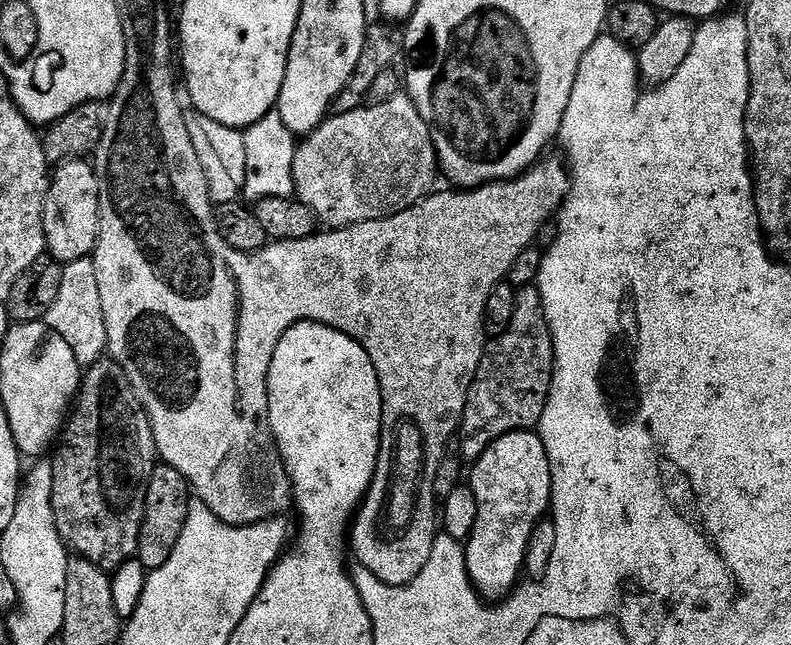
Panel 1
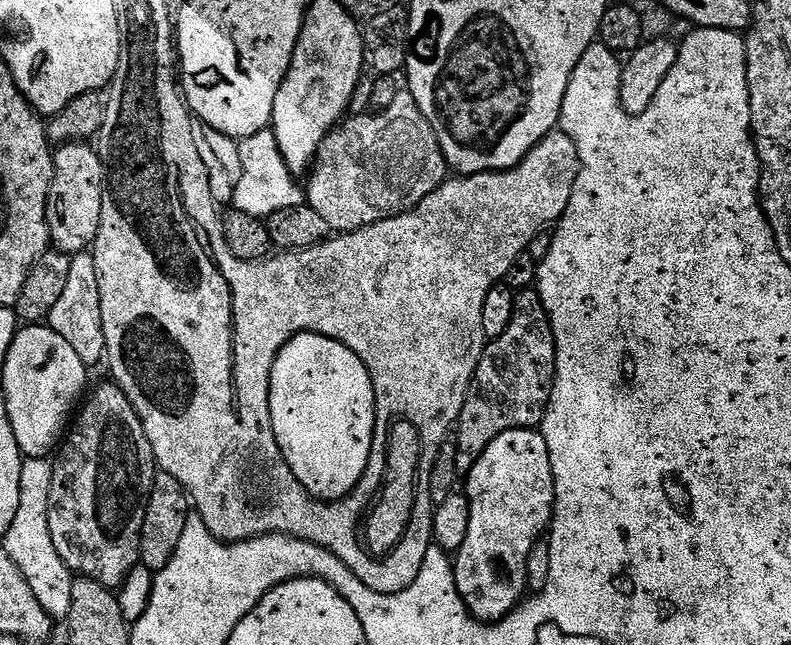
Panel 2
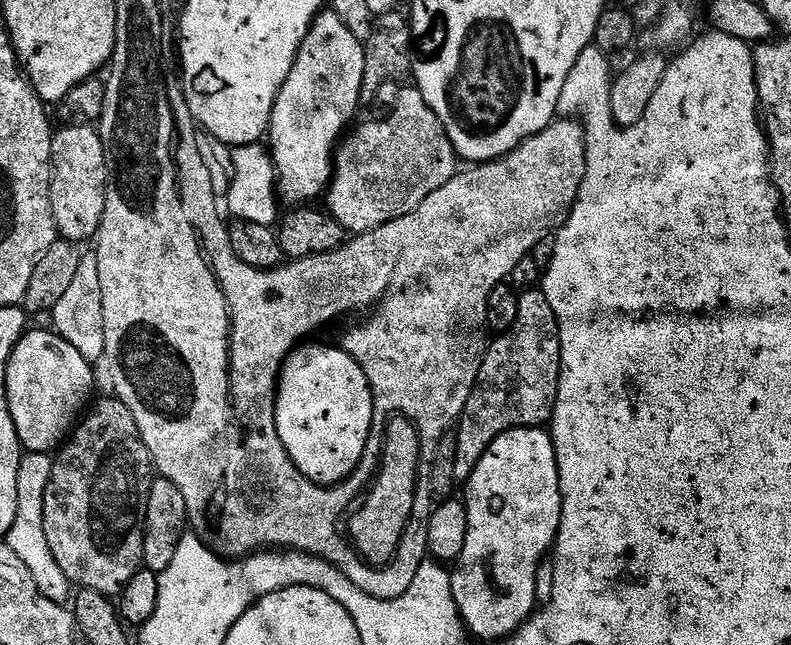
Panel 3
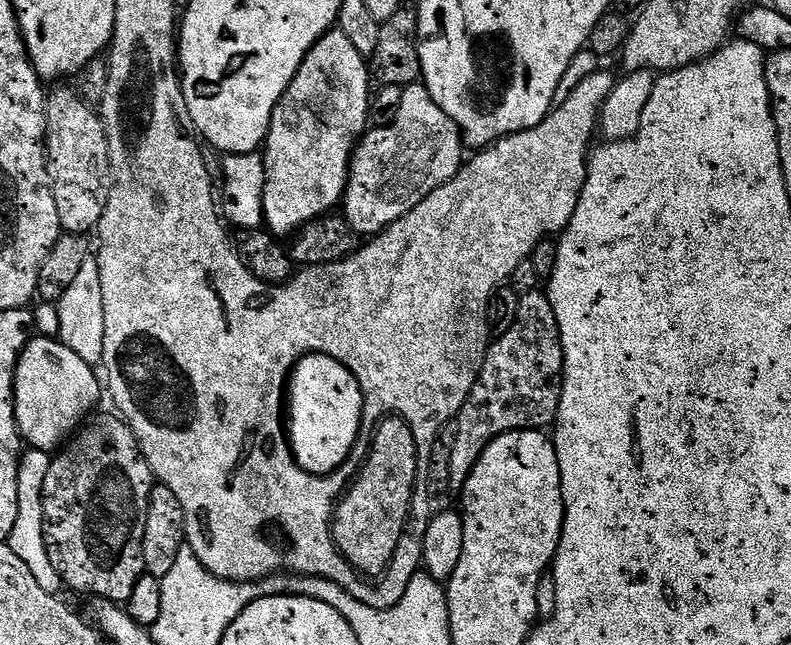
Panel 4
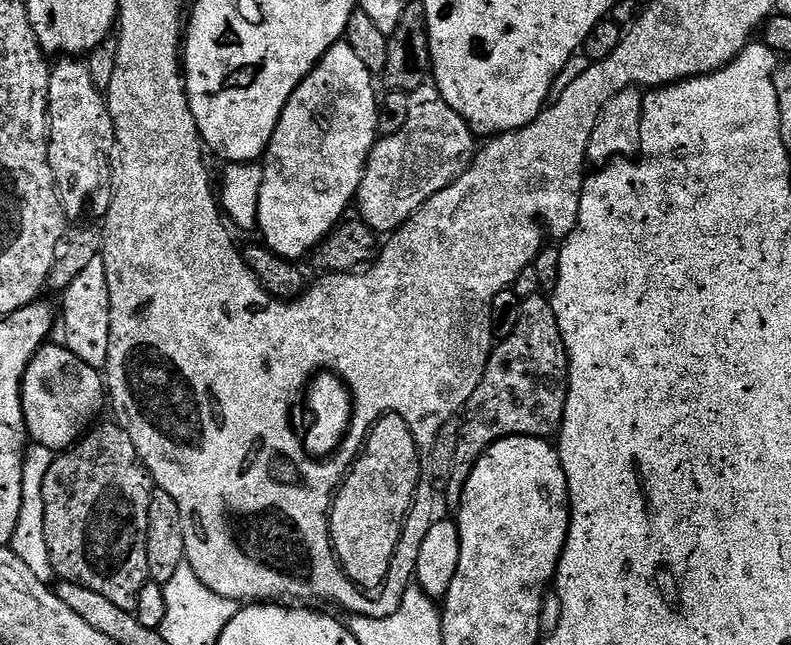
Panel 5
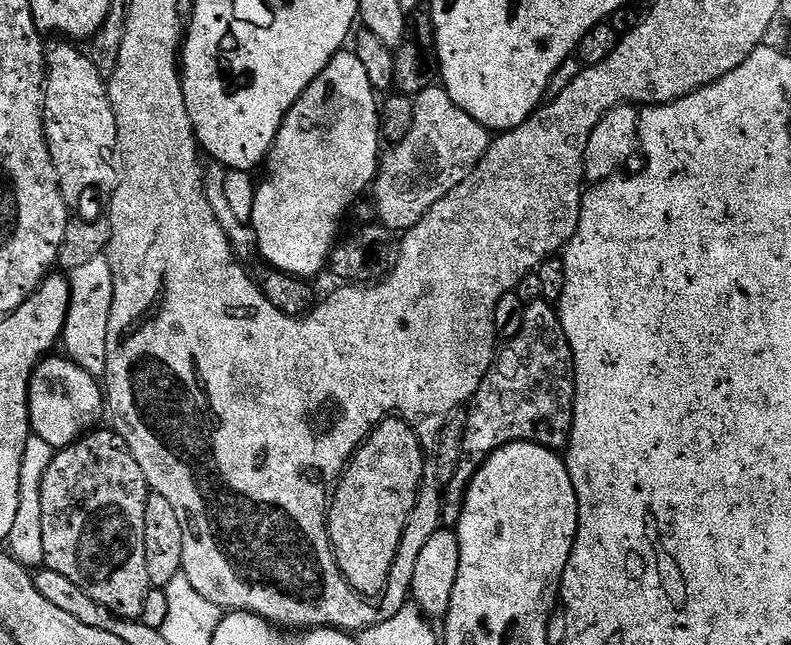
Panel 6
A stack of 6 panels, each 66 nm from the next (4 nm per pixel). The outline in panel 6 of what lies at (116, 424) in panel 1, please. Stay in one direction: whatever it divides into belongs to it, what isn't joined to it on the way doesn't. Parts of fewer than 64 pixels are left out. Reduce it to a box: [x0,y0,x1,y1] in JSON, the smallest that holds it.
[42,430,152,620]

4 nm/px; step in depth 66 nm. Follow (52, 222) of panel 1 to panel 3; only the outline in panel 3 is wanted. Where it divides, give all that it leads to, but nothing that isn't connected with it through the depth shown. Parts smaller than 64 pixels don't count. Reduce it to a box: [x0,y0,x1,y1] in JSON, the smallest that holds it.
[50,122,110,245]

